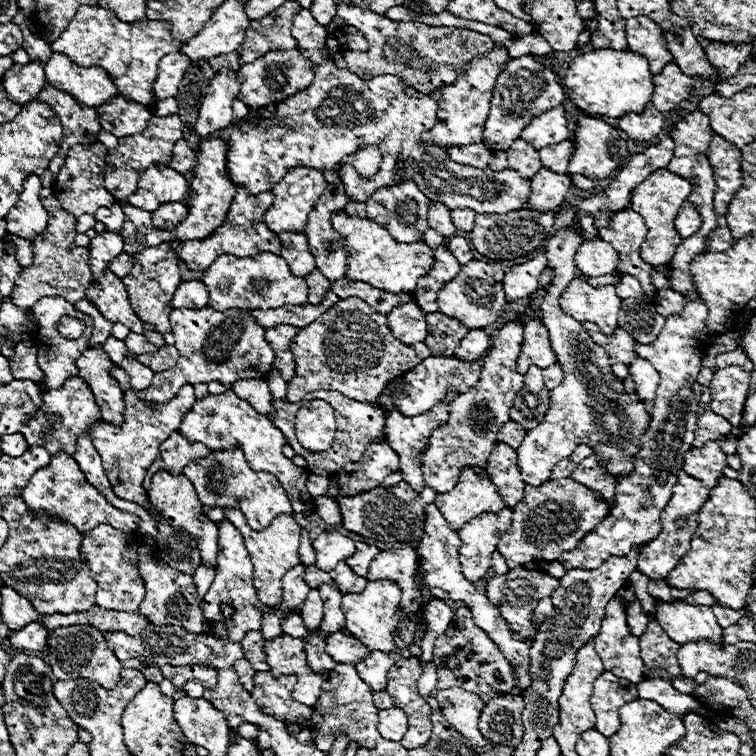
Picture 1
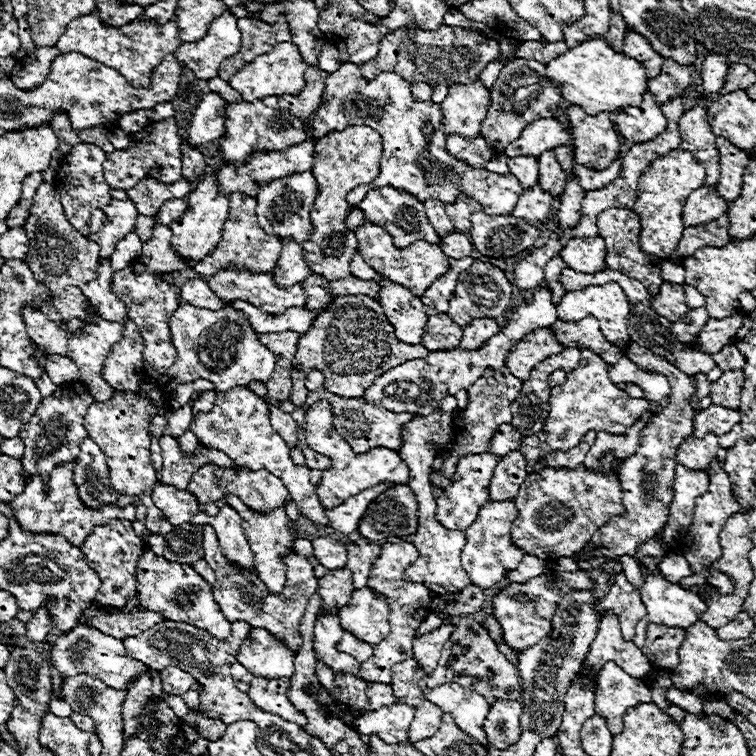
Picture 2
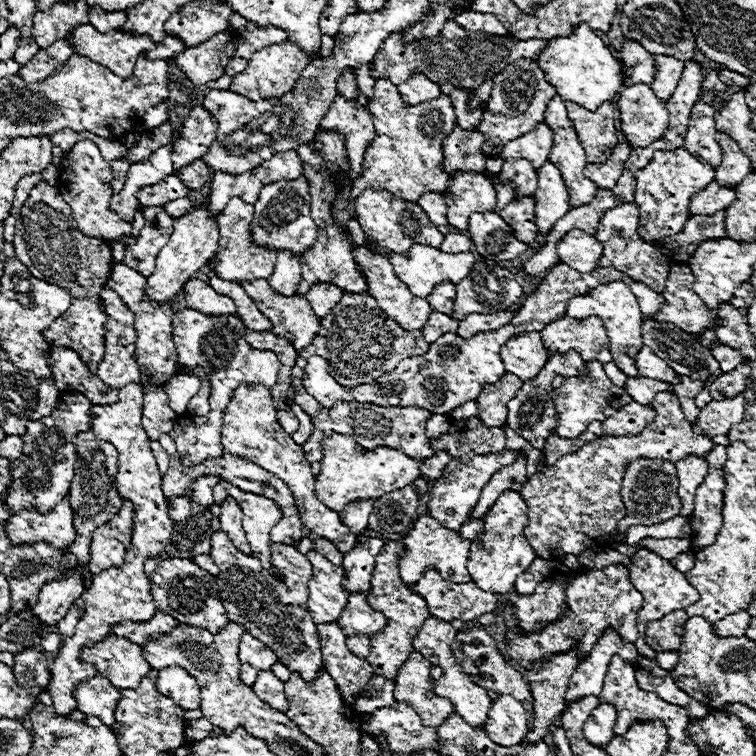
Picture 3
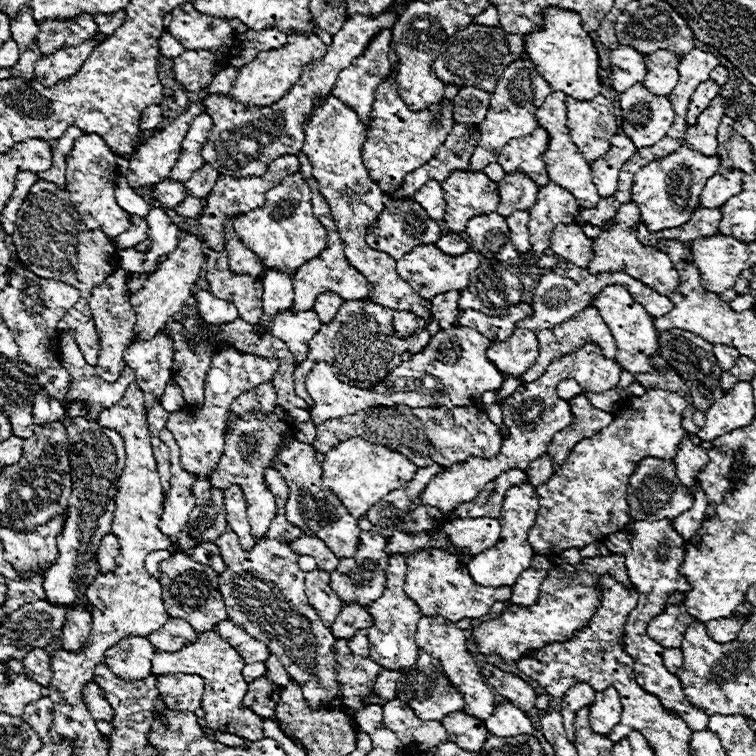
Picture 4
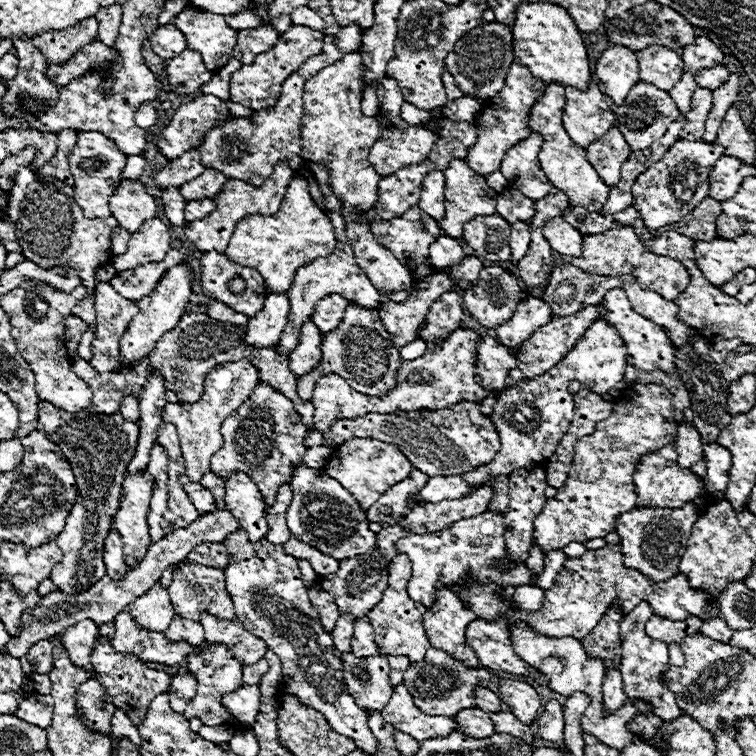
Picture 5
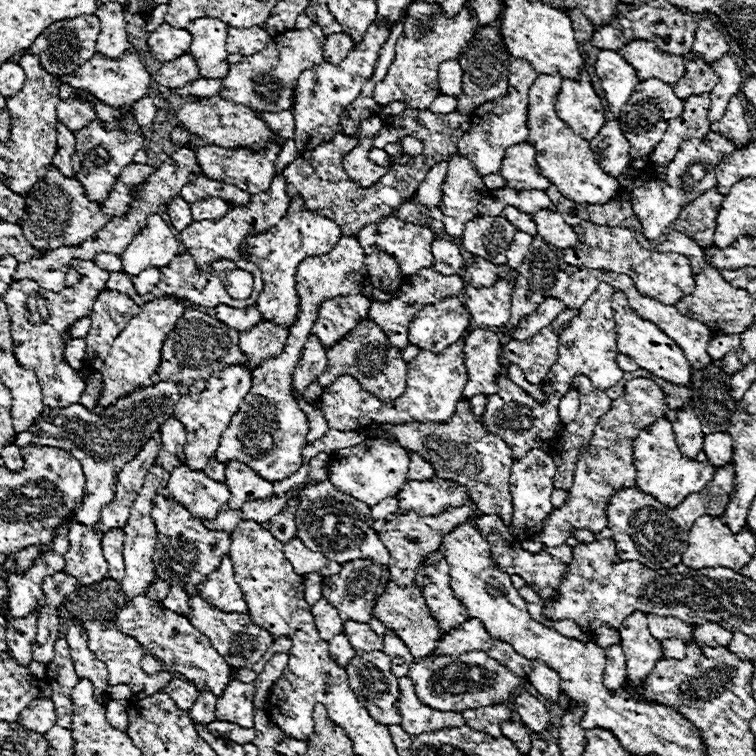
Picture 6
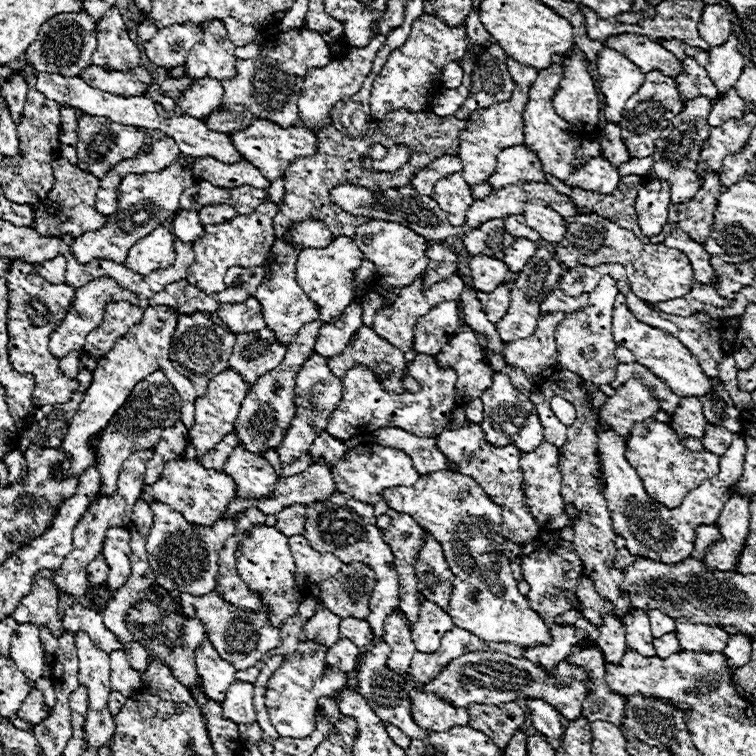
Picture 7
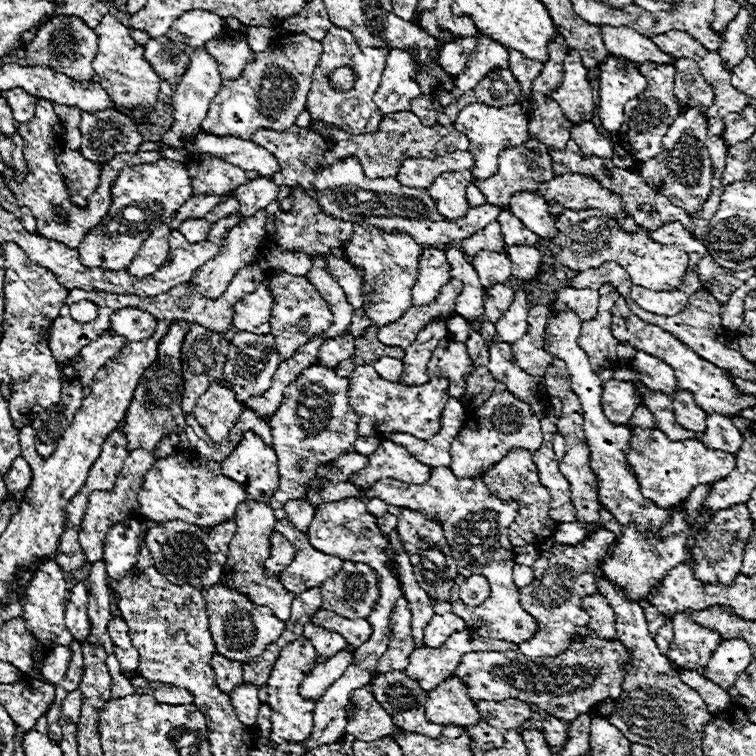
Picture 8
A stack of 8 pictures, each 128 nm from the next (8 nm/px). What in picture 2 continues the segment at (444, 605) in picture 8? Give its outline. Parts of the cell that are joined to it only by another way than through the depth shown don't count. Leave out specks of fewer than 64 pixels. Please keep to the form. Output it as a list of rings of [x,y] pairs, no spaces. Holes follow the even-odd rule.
[[[400,542],[400,544],[382,544],[382,552],[376,558],[376,562],[372,564],[370,576],[368,576],[368,586],[374,592],[380,592],[382,596],[386,596],[388,606],[390,606],[390,636],[386,636],[386,640],[380,642],[380,646],[374,648],[372,660],[366,660],[360,666],[360,678],[368,680],[368,682],[380,682],[380,684],[390,684],[392,682],[392,666],[396,662],[402,662],[406,658],[412,658],[412,640],[414,634],[418,630],[418,626],[422,624],[424,616],[430,614],[430,592],[424,584],[412,584],[404,580],[404,570],[416,562],[418,558],[418,550],[408,544],[408,542]]]

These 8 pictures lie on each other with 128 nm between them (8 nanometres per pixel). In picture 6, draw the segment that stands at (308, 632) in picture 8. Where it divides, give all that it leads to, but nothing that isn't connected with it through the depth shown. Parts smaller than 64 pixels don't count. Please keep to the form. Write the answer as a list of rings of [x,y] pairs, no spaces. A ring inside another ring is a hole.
[[[320,598],[320,600],[312,606],[312,612],[314,612],[314,616],[316,616],[318,632],[320,632],[320,636],[324,636],[324,640],[330,640],[332,636],[336,636],[336,632],[342,630],[344,620],[340,620],[338,610],[336,610],[326,598]]]

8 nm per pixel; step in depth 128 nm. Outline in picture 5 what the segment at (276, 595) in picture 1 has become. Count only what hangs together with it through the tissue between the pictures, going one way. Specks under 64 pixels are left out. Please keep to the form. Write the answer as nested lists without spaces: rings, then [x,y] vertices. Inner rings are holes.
[[[264,382],[256,386],[256,392],[252,392],[252,396],[234,414],[242,418],[224,420],[224,446],[220,448],[220,452],[216,452],[216,456],[212,456],[210,470],[224,480],[228,480],[234,472],[244,472],[256,482],[264,504],[270,508],[276,500],[278,486],[290,480],[292,466],[298,464],[306,452],[306,446],[302,444],[306,426],[302,424],[292,402]]]

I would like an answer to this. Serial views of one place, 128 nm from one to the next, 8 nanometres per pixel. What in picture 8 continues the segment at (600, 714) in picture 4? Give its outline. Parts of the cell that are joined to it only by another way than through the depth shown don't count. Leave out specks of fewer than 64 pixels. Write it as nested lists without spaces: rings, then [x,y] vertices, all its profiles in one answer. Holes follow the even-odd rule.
[[[598,592],[588,596],[588,600],[584,600],[584,610],[590,614],[588,628],[592,628],[604,640],[618,640],[616,616],[610,604],[606,604],[604,596],[600,596]]]

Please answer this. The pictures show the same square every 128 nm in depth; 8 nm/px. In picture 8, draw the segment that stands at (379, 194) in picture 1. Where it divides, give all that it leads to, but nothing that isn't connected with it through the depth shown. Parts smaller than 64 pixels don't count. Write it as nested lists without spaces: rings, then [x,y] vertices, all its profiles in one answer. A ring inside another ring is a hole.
[[[360,224],[360,226],[354,226],[352,240],[344,246],[344,250],[348,252],[350,264],[356,266],[356,268],[362,268],[366,272],[366,276],[364,276],[364,306],[362,308],[368,314],[368,318],[372,320],[372,324],[374,326],[384,326],[390,320],[400,318],[400,314],[404,314],[410,308],[410,304],[412,304],[410,290],[416,284],[418,262],[420,262],[420,256],[422,256],[422,246],[412,236],[408,236],[404,232],[384,232],[384,230],[376,228],[376,226]]]

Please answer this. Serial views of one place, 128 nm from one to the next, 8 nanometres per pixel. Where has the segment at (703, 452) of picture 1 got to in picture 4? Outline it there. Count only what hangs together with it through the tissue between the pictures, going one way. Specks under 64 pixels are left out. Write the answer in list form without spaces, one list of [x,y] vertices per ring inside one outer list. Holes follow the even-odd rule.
[[[650,388],[644,396],[630,398],[628,406],[620,412],[620,416],[614,418],[614,422],[608,428],[604,428],[604,432],[598,432],[596,436],[590,436],[588,440],[582,440],[580,444],[576,444],[572,452],[566,456],[566,462],[546,482],[546,488],[550,492],[540,492],[540,486],[536,486],[536,494],[540,496],[540,508],[536,514],[536,522],[528,532],[528,544],[532,544],[534,552],[550,556],[552,552],[558,554],[568,548],[582,550],[592,542],[604,540],[610,534],[624,530],[624,526],[630,522],[628,502],[626,502],[628,478],[632,476],[636,464],[642,458],[652,456],[662,460],[674,460],[682,438],[690,436],[690,432],[682,428],[682,412],[686,410],[686,406],[688,402],[676,392]]]

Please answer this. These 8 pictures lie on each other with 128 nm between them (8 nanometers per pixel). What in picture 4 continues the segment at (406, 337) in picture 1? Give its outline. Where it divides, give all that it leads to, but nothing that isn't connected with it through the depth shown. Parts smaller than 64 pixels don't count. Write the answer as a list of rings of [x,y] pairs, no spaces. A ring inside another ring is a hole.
[[[328,96],[310,116],[308,124],[304,124],[306,144],[302,152],[308,156],[312,164],[312,174],[318,180],[320,194],[326,198],[332,220],[336,222],[336,232],[344,242],[344,252],[348,262],[358,270],[364,272],[370,288],[370,300],[376,304],[392,310],[408,310],[418,318],[430,320],[432,304],[416,292],[412,292],[410,284],[404,282],[396,272],[396,260],[388,254],[378,252],[366,244],[366,230],[376,220],[376,216],[384,208],[384,192],[368,178],[368,170],[362,164],[362,144],[366,142],[366,128],[358,120],[356,112],[340,104],[334,96]]]

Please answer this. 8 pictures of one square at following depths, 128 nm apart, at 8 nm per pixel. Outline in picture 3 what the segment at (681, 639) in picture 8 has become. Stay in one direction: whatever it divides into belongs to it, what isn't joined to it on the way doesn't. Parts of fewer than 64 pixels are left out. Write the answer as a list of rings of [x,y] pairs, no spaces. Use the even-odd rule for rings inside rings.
[[[736,612],[736,616],[726,616],[724,620],[720,620],[720,624],[714,624],[714,632],[722,638],[728,638],[728,636],[740,638],[746,634],[750,620],[752,616],[748,612]]]

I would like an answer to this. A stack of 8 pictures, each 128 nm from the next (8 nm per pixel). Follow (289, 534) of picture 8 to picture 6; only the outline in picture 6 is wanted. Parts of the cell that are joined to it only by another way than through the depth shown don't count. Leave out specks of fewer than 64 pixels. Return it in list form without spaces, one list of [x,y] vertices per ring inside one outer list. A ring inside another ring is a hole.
[[[298,538],[284,544],[284,554],[294,564],[296,572],[306,576],[308,572],[318,572],[320,576],[332,576],[332,572],[340,572],[340,564],[334,560],[328,560],[320,552],[312,552],[306,548]]]

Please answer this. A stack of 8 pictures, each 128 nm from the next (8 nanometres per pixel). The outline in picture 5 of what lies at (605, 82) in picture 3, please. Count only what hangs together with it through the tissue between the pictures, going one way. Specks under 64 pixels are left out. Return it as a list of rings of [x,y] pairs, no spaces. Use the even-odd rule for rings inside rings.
[[[548,2],[520,4],[516,8],[512,36],[516,36],[516,62],[524,64],[536,78],[544,80],[544,84],[554,82],[564,88],[572,86],[580,92],[588,90],[592,82],[588,52],[576,22],[562,6]]]

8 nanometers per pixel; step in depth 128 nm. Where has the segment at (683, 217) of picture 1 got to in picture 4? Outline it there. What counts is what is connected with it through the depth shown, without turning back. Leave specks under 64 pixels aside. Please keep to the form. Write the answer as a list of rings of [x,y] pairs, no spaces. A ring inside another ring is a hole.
[[[730,172],[728,176],[712,176],[708,178],[702,196],[700,196],[700,206],[702,208],[720,208],[728,202],[730,196],[736,196],[742,190],[742,172]]]

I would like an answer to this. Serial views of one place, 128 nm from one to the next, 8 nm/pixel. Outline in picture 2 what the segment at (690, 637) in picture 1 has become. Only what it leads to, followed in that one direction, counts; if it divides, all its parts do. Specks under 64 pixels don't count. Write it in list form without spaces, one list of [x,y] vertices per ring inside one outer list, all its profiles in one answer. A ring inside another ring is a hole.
[[[642,568],[642,574],[644,574],[644,580],[646,580],[646,582],[644,582],[644,586],[640,588],[640,594],[642,594],[644,606],[648,608],[648,614],[644,616],[644,620],[640,620],[640,624],[638,624],[638,628],[636,628],[636,636],[634,636],[634,640],[632,640],[636,646],[642,646],[644,640],[646,640],[646,638],[644,638],[644,628],[646,628],[646,624],[652,622],[652,624],[664,624],[664,626],[670,626],[670,628],[684,628],[684,630],[688,630],[692,624],[696,624],[696,622],[700,620],[700,614],[708,610],[706,602],[704,602],[700,596],[684,590],[682,586],[670,584],[668,580],[664,580],[662,574],[660,574],[660,576],[648,576],[648,572],[644,572],[644,568]]]

